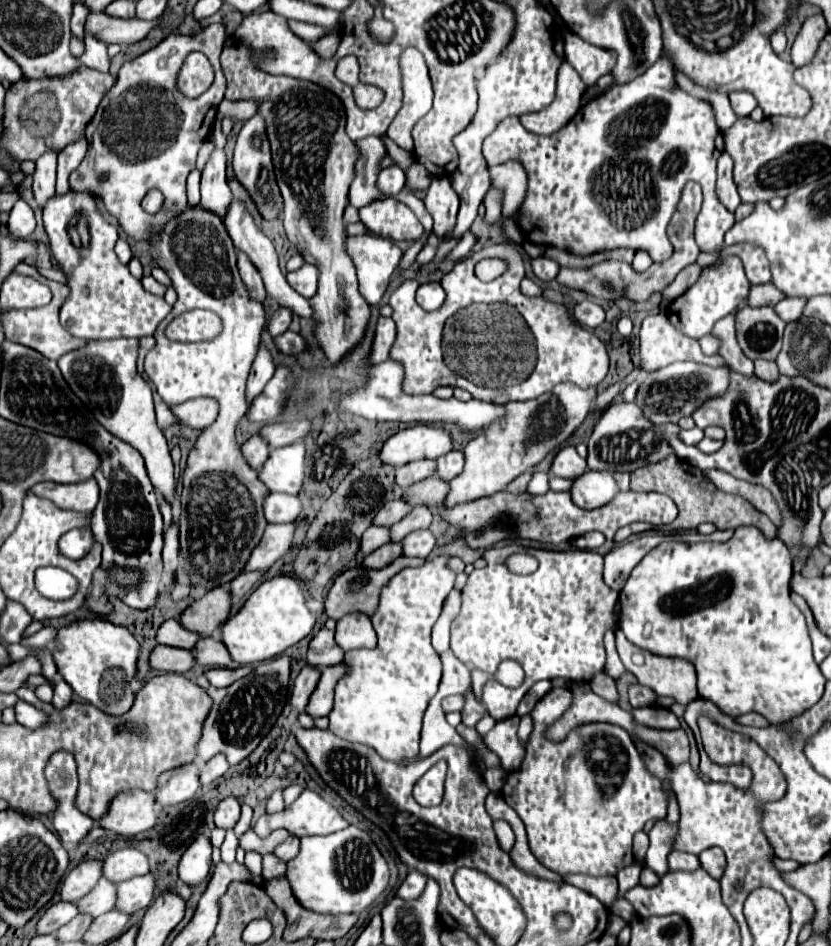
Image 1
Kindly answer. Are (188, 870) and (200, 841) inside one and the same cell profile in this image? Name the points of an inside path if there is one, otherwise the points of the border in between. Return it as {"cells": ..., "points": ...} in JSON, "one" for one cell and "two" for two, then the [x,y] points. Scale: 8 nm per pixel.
{"cells":"one","points":[[196,863]]}

